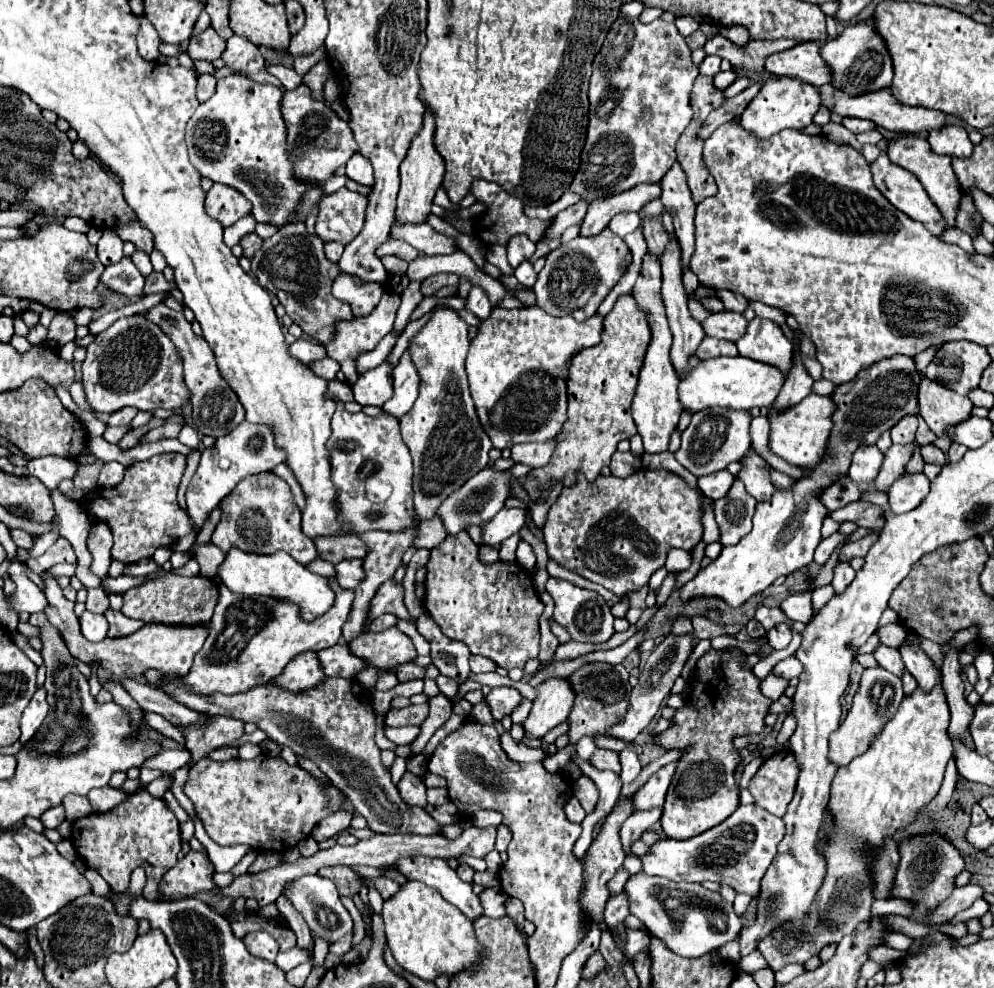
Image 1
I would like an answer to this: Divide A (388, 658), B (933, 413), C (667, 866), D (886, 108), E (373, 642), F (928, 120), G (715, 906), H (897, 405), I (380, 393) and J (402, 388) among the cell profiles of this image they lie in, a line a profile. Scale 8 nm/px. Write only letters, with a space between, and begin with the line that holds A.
A E
B
C
D F
G
H
I
J

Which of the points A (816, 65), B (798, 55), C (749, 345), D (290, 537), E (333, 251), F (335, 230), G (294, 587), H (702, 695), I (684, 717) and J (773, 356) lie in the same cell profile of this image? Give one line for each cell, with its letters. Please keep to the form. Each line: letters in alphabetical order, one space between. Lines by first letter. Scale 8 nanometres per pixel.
A B
C J
D
E
F
G
H I

